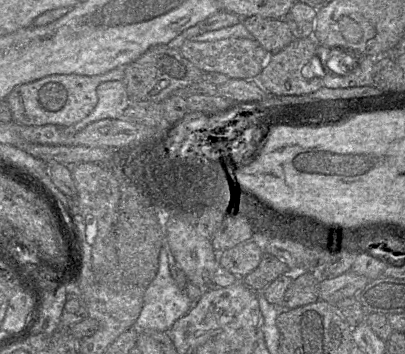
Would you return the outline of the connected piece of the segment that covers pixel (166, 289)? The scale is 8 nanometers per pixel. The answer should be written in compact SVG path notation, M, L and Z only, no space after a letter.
M161 247L159 252L159 264L156 276L146 287L143 296L143 306L135 327L140 331L158 330L169 332L173 324L182 316L184 316L192 307L192 303L185 293L181 290L170 274L168 258L165 248Z

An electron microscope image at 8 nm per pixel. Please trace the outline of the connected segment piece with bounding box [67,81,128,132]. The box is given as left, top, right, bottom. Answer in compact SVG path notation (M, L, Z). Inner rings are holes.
M123 81L103 82L97 87L98 103L84 119L67 127L69 132L79 132L89 124L103 119L124 119L128 95Z

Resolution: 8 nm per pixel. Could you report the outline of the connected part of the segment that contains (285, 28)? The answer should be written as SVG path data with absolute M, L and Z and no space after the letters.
M251 16L243 17L241 22L268 54L279 52L294 40L292 31L284 19Z

